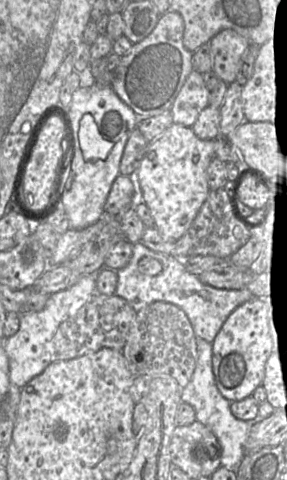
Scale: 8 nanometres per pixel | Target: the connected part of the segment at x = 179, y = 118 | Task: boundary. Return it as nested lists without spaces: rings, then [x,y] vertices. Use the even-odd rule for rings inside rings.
[[[193,71],[177,95],[170,112],[173,124],[191,127],[202,110],[209,106],[210,91],[202,74]]]

